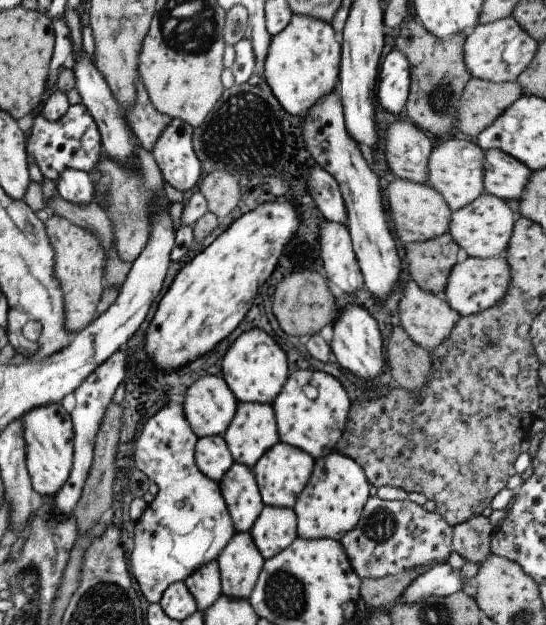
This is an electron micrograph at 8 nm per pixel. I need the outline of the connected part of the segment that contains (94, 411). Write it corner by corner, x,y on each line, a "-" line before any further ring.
118,350
112,353
104,363
98,365
73,392
76,405
69,414
73,429
73,463
66,483
58,489
58,493
54,497
54,511
50,511
50,513
56,513
60,517
68,517
72,514
76,501
80,499
82,487
94,457
94,435
98,433
100,419
102,419
108,403
111,403
115,389
124,379
124,367
126,367
124,351

